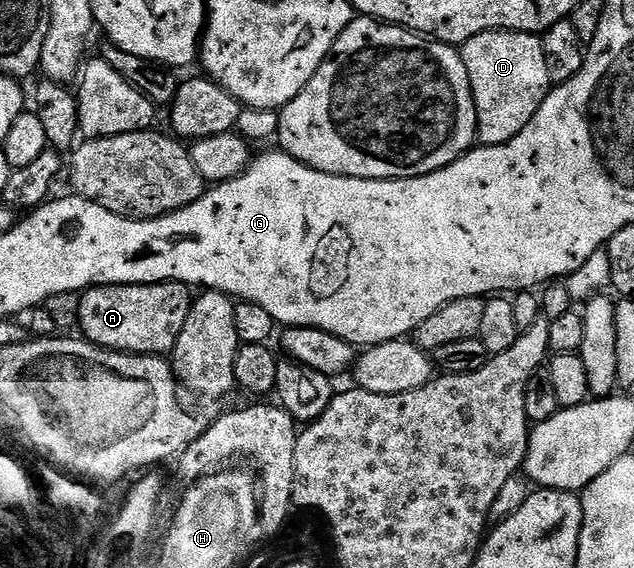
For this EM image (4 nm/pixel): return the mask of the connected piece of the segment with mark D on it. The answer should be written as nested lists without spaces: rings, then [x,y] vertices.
[[[483,32],[459,49],[474,94],[478,114],[476,134],[481,145],[505,144],[538,114],[538,106],[553,87],[546,71],[544,42],[531,32]]]

